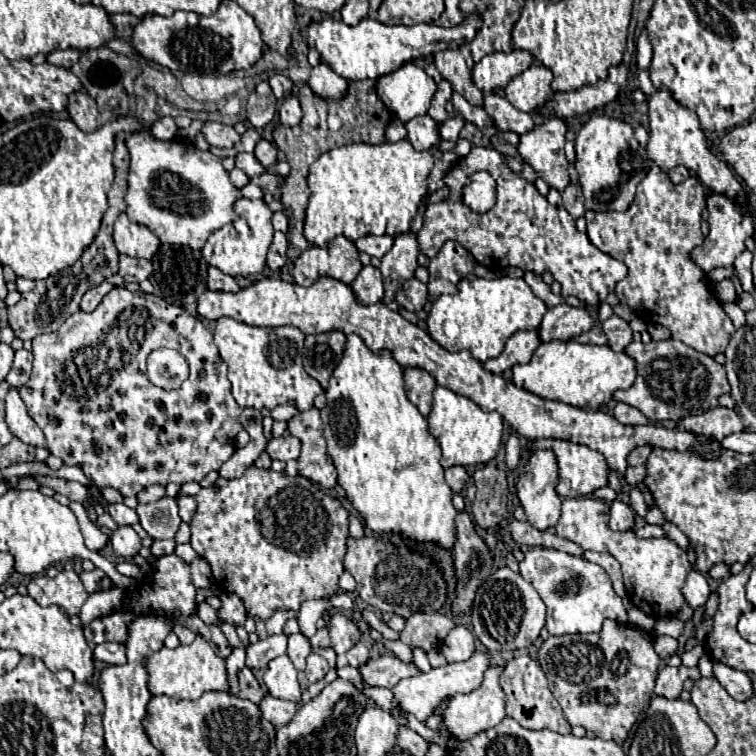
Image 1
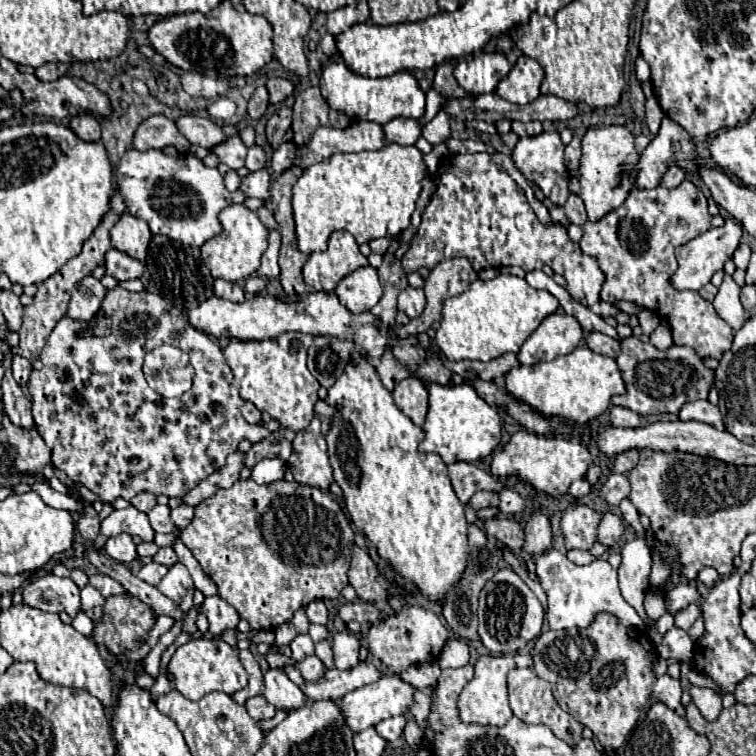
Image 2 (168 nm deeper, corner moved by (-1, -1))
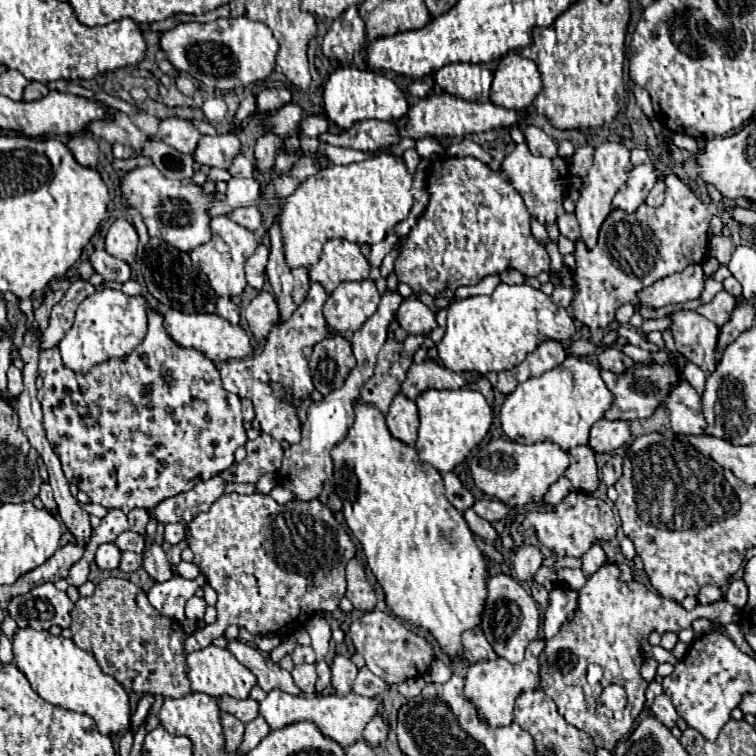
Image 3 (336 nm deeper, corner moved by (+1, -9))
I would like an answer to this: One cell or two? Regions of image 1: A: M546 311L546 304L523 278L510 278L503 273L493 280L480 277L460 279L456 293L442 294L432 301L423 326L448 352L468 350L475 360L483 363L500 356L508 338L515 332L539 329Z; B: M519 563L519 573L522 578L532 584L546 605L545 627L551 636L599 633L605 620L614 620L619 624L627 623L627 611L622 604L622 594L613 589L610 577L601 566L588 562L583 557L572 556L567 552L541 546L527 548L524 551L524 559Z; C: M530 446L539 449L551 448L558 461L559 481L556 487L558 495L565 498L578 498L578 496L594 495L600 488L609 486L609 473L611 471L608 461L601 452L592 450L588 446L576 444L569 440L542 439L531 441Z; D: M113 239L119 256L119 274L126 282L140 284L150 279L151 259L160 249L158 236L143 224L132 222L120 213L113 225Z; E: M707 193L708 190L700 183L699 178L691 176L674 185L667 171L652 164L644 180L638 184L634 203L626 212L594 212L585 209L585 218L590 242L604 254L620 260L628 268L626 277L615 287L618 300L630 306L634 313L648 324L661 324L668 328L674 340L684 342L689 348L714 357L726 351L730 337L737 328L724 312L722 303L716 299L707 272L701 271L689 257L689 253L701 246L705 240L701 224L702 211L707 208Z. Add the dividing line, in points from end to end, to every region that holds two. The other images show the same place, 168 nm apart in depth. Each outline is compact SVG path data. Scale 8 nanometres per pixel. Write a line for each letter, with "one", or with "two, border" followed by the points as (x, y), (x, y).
A: one
B: one
C: one
D: two, border (121, 255), (136, 257), (150, 259)
E: one

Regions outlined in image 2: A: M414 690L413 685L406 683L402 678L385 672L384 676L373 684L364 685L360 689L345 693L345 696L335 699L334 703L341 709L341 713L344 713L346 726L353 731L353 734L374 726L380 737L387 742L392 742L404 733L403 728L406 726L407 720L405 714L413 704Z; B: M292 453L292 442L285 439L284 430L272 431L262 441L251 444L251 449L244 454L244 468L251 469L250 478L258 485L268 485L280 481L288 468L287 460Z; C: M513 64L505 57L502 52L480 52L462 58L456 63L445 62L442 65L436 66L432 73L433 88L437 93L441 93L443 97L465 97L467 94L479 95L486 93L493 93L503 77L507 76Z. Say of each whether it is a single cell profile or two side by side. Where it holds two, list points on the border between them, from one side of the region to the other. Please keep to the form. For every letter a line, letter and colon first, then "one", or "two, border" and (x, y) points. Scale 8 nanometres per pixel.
A: two, border (404, 715), (388, 716), (373, 725)
B: two, border (286, 461), (276, 457), (261, 458), (252, 467), (252, 470)
C: two, border (454, 63), (452, 75), (467, 93)

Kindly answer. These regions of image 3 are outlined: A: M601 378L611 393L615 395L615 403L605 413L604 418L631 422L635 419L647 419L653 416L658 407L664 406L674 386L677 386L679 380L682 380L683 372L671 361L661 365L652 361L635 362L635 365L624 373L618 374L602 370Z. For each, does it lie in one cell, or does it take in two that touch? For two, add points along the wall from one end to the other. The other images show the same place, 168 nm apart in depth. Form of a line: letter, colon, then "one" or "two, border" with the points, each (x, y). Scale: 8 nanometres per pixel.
A: one

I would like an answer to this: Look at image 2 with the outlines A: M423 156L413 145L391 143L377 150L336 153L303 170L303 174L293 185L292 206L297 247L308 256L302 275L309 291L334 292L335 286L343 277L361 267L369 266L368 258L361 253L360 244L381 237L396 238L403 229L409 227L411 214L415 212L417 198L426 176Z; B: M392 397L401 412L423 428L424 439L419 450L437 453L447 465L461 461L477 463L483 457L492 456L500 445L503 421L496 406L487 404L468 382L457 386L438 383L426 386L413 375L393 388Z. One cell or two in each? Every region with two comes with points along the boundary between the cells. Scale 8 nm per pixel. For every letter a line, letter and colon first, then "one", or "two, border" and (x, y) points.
A: two, border (359, 244), (345, 229), (338, 229), (328, 237), (327, 246), (323, 250), (307, 255)
B: two, border (428, 386), (428, 407), (422, 426)

